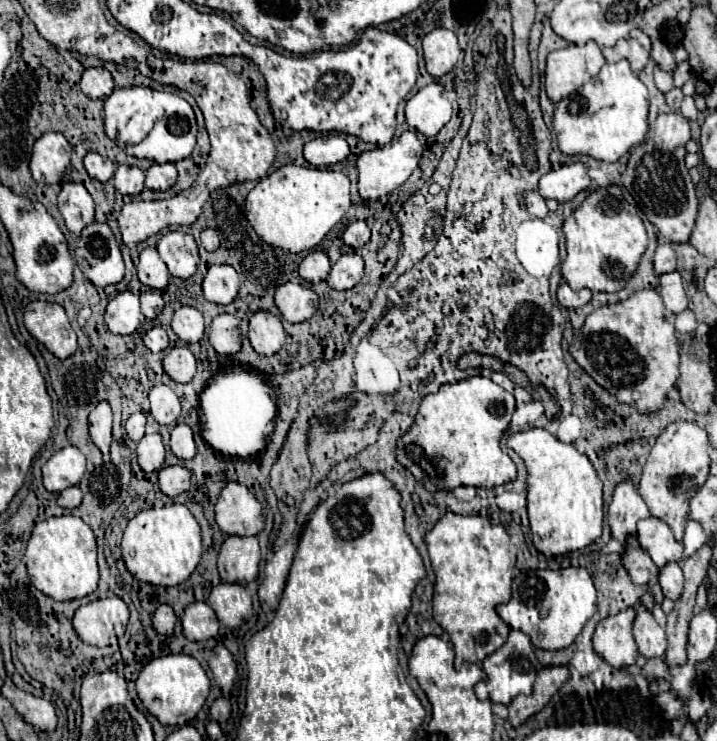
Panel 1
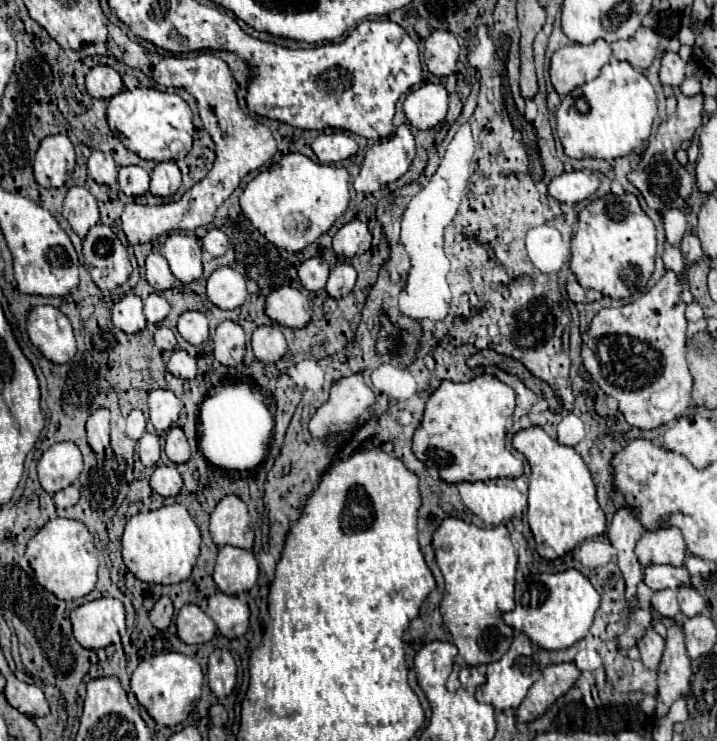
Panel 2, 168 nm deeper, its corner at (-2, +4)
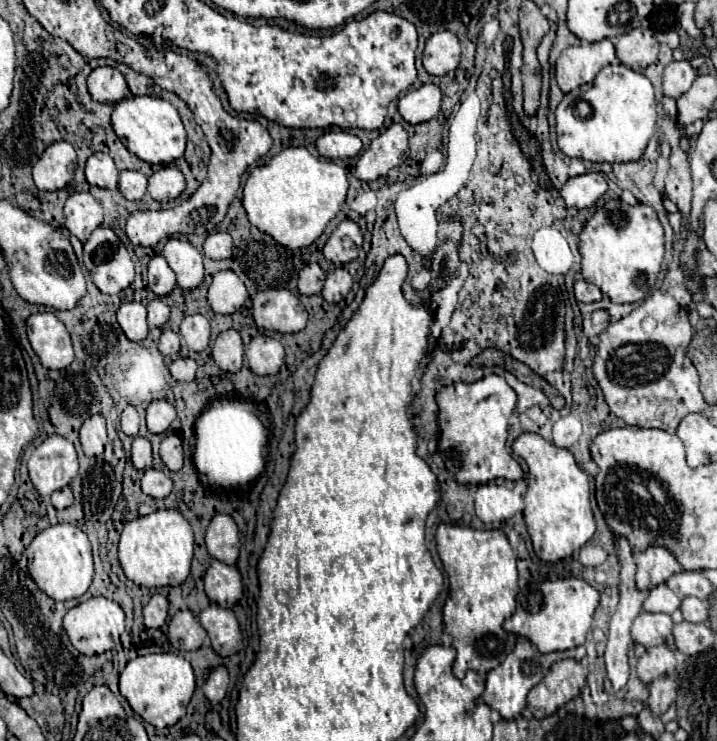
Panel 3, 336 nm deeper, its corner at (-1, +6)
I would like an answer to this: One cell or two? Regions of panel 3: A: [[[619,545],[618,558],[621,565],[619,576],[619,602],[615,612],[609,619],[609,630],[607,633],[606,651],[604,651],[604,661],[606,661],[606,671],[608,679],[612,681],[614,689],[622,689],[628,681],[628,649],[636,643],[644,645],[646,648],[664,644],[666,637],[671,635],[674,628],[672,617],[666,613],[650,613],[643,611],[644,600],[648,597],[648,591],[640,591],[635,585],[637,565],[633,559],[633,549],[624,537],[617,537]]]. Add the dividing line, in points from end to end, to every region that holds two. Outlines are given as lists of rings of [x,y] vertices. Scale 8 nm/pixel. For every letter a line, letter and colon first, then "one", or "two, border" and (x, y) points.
A: two, border (642, 612), (635, 617), (630, 628), (630, 636), (635, 643)

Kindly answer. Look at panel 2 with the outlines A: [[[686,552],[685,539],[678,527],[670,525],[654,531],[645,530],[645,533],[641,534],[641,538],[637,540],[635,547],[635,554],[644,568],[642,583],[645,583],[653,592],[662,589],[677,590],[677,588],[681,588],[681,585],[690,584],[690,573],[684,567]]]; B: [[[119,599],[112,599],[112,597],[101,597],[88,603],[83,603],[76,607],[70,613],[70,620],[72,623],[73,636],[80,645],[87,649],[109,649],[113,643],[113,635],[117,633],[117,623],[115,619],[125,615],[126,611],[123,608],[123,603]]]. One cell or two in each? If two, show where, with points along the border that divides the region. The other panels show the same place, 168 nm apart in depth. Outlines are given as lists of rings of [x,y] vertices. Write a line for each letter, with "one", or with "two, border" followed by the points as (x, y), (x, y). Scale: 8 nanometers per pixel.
A: two, border (683, 566), (652, 563), (646, 564), (643, 567)
B: one

